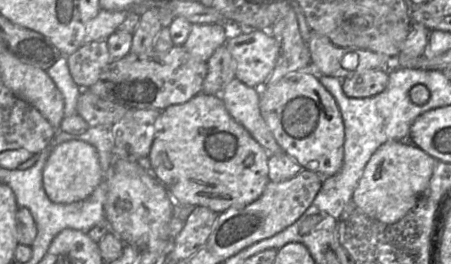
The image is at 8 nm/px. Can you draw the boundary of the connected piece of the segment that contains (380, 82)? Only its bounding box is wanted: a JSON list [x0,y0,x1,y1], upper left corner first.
[342,69,388,98]

